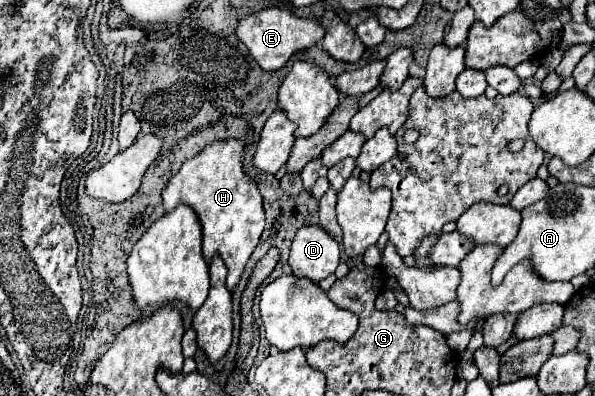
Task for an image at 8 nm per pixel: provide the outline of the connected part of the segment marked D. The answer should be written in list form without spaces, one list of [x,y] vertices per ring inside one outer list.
[[[319,225],[301,227],[293,239],[289,267],[297,269],[303,277],[319,283],[335,273],[339,265],[339,243]]]

